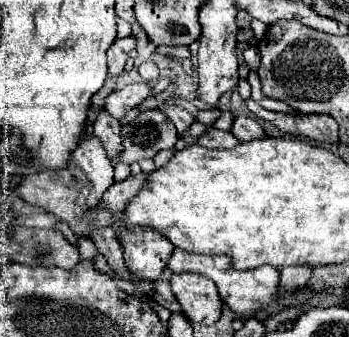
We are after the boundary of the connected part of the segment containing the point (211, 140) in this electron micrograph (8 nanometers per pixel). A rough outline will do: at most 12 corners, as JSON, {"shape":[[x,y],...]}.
{"shape":[[209,128],[197,144],[235,148],[241,140],[227,130]]}

